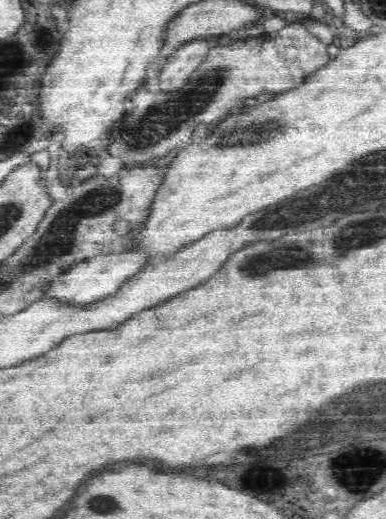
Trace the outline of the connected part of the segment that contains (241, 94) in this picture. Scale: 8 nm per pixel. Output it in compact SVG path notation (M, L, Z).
M302 21L286 23L277 31L269 31L260 36L249 36L241 40L234 40L231 45L212 45L207 57L201 65L191 74L189 83L178 89L175 93L147 93L137 91L135 93L135 113L125 119L125 131L121 135L121 141L109 147L109 151L115 157L125 157L133 163L156 161L175 147L183 147L191 143L190 136L193 127L200 123L215 123L217 117L225 117L235 108L241 106L241 102L247 97L255 97L259 94L276 94L286 90L292 85L301 83L301 80L312 71L319 69L323 64L331 61L331 55L327 50L327 44L319 37L315 37L309 29L305 28Z

